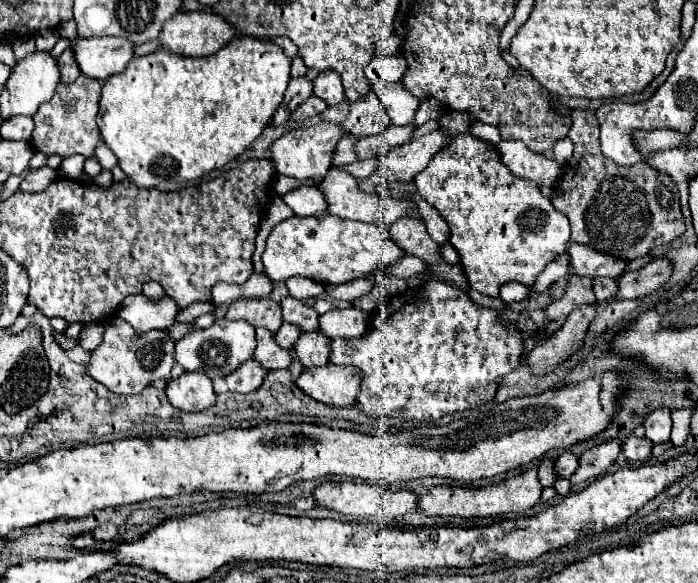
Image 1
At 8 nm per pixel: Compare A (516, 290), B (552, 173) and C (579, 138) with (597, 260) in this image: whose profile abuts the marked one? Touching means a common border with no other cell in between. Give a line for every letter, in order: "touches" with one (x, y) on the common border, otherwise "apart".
A: apart
B: apart
C: touches (599, 250)

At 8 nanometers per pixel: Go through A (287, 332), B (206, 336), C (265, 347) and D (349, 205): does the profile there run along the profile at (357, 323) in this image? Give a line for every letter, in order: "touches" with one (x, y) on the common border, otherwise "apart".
A: apart
B: apart
C: apart
D: apart

